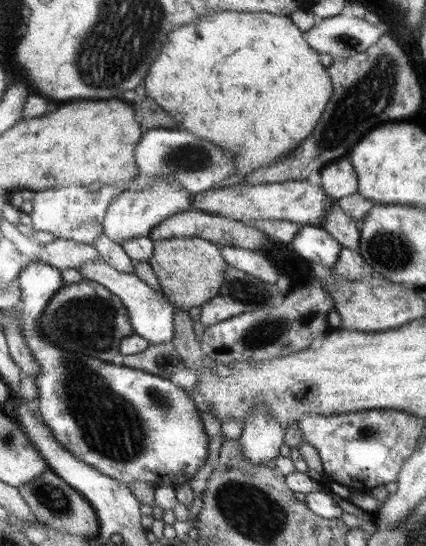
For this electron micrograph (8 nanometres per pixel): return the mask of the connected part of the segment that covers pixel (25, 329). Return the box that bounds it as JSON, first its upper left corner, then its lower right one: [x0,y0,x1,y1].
[17,260,209,490]

